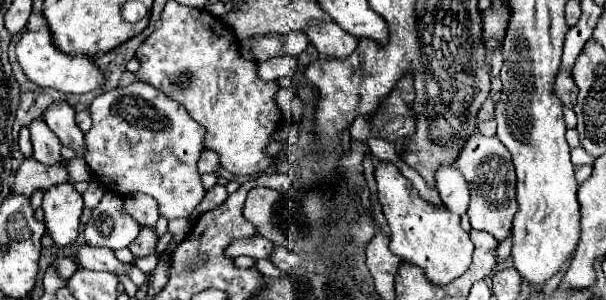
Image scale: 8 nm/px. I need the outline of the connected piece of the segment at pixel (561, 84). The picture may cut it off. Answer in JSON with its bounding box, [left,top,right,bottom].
[554,72,578,108]

